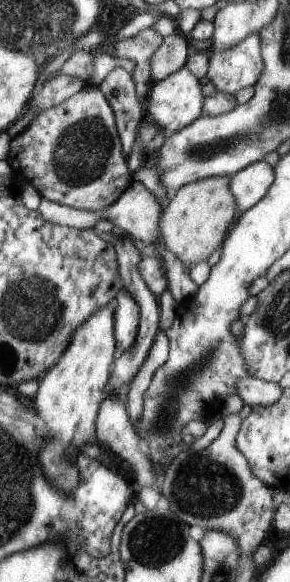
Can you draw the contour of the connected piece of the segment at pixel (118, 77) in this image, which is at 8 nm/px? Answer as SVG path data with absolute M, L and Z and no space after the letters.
M116 67L107 74L98 88L113 108L122 150L126 159L129 159L137 139L137 127L147 117L144 104L137 95L132 73Z

